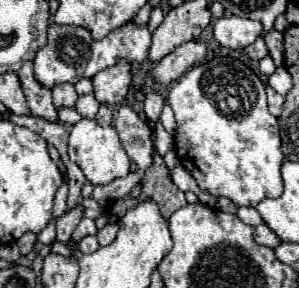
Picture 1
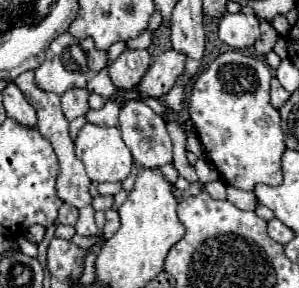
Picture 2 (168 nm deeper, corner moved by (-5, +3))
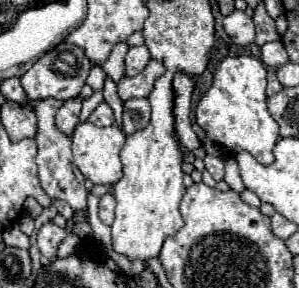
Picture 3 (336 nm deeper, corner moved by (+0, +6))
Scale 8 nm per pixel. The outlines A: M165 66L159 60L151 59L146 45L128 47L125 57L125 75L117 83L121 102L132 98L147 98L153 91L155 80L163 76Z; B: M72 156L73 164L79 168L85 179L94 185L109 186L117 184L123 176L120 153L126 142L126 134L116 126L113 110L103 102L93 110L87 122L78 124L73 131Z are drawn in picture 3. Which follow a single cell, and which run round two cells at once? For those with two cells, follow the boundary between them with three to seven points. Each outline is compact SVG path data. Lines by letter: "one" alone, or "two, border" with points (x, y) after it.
A: two, border (152, 59), (135, 75), (124, 76)
B: two, border (88, 121), (99, 126), (115, 125)

